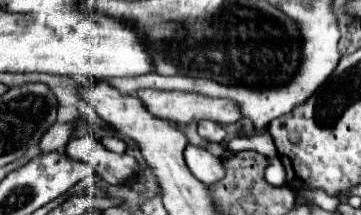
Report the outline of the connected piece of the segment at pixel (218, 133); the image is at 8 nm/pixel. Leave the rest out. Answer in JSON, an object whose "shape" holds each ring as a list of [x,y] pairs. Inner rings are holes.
{"shape":[[[198,121],[198,133],[208,141],[224,141],[226,137],[224,127],[214,121]]]}

